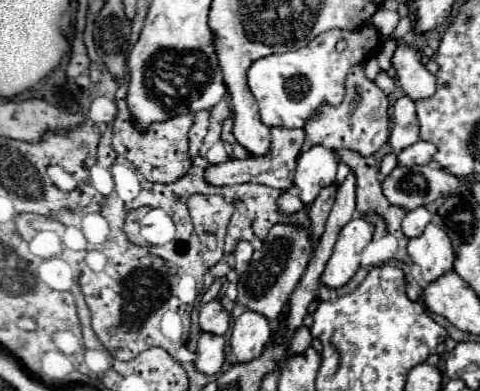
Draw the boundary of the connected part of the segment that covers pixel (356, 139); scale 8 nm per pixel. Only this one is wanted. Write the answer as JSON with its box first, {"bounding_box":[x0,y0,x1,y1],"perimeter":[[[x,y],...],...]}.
{"bounding_box":[304,65,388,155],"perimeter":[[[356,65],[348,73],[348,89],[344,101],[336,109],[324,109],[316,121],[308,121],[304,127],[308,141],[304,149],[312,145],[328,145],[334,149],[354,149],[360,155],[376,153],[388,141],[388,95],[364,75],[364,67]]]}

